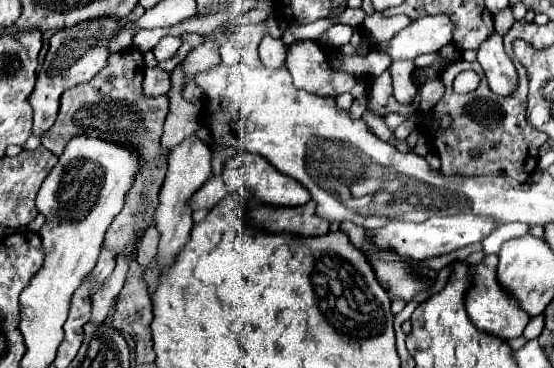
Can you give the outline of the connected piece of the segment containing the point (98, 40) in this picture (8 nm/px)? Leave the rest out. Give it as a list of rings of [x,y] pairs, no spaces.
[[[103,16],[93,18],[87,22],[79,22],[73,28],[57,30],[49,40],[49,52],[45,56],[43,68],[37,76],[37,86],[29,98],[33,106],[33,136],[43,136],[55,122],[57,110],[59,110],[59,98],[65,90],[69,90],[75,84],[83,84],[91,80],[99,70],[107,66],[109,58],[109,40],[117,34],[119,24],[115,16]]]

